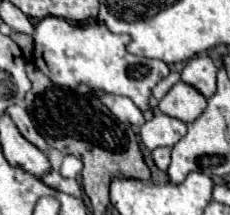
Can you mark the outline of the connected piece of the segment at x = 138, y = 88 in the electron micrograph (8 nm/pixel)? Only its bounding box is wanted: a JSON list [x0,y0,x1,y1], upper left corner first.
[34,18,168,112]

